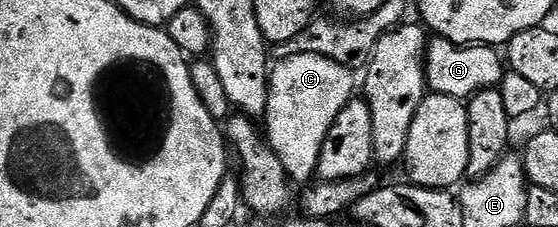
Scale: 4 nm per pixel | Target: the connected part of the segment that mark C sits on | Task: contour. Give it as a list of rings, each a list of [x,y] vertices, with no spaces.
[[[323,55],[287,56],[272,63],[263,137],[294,183],[308,183],[314,175],[318,153],[335,116],[354,97],[352,76],[349,68]]]

